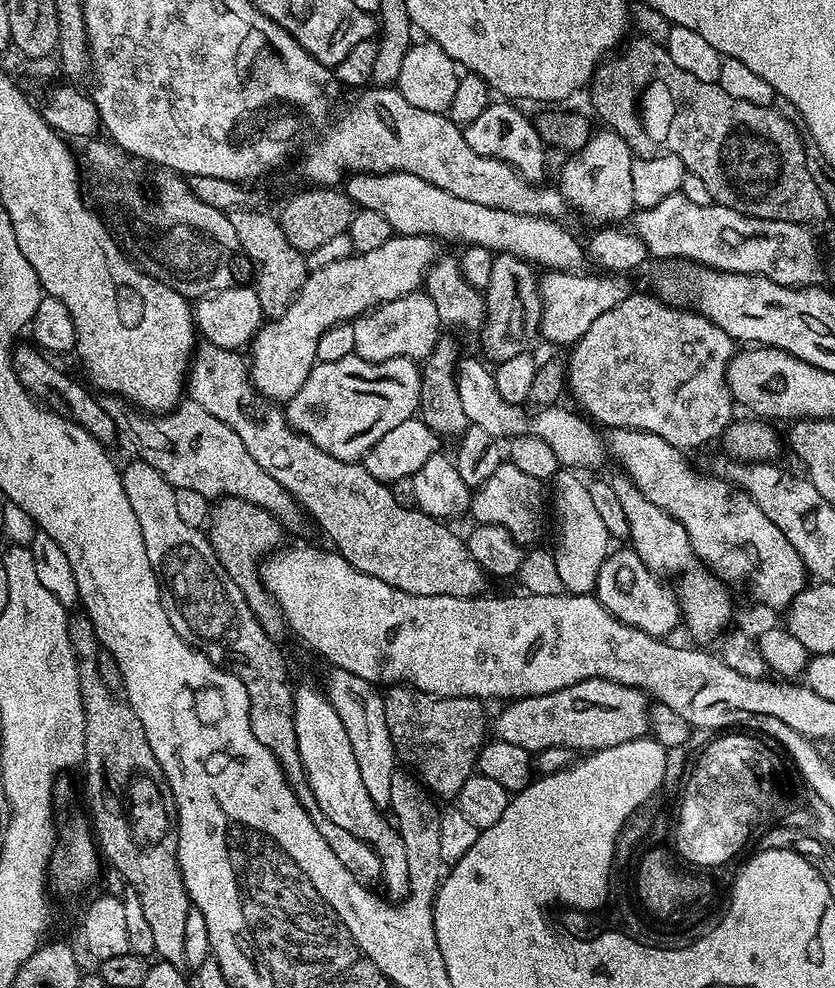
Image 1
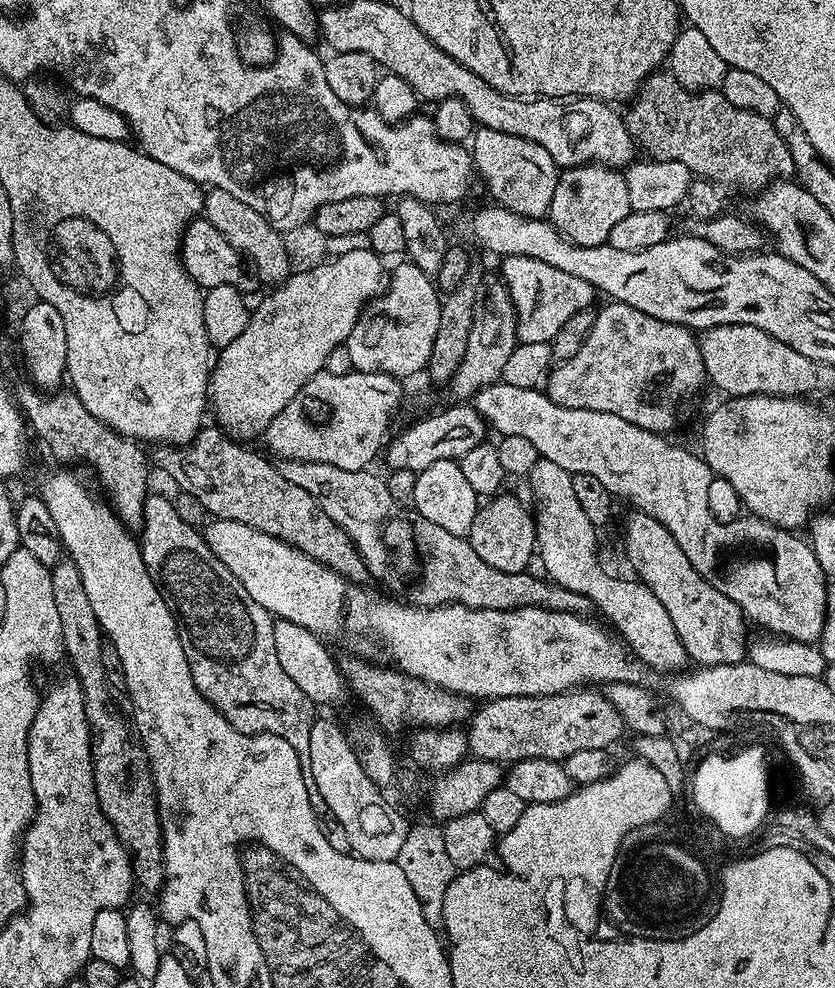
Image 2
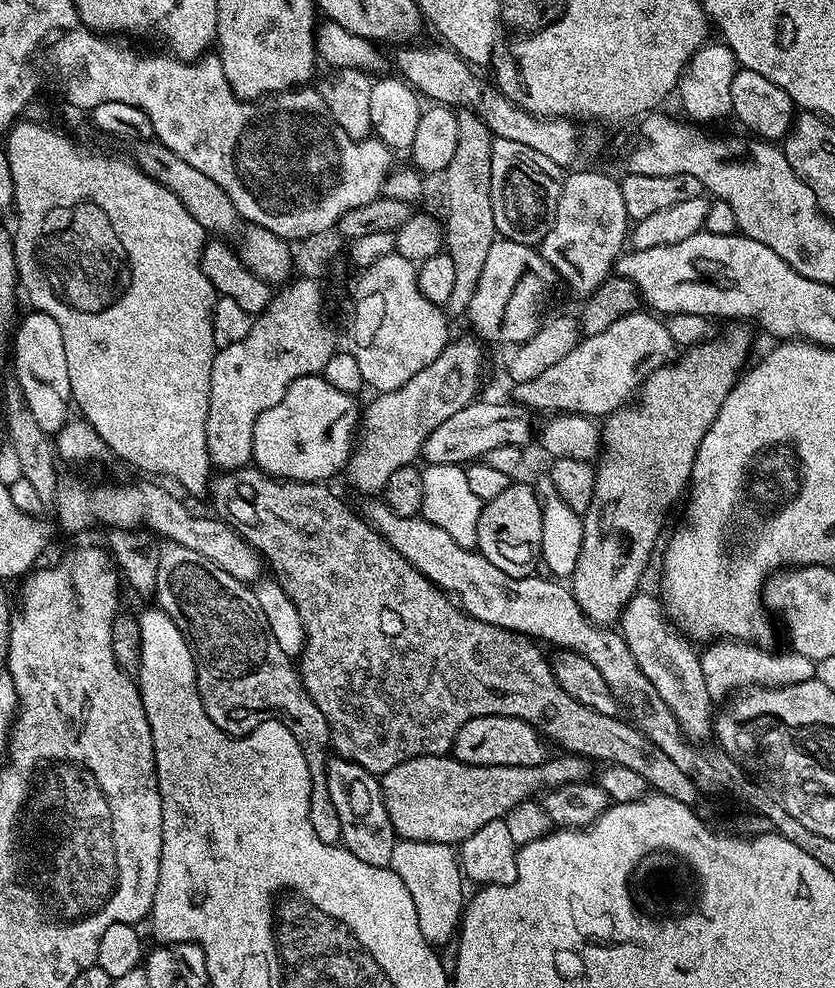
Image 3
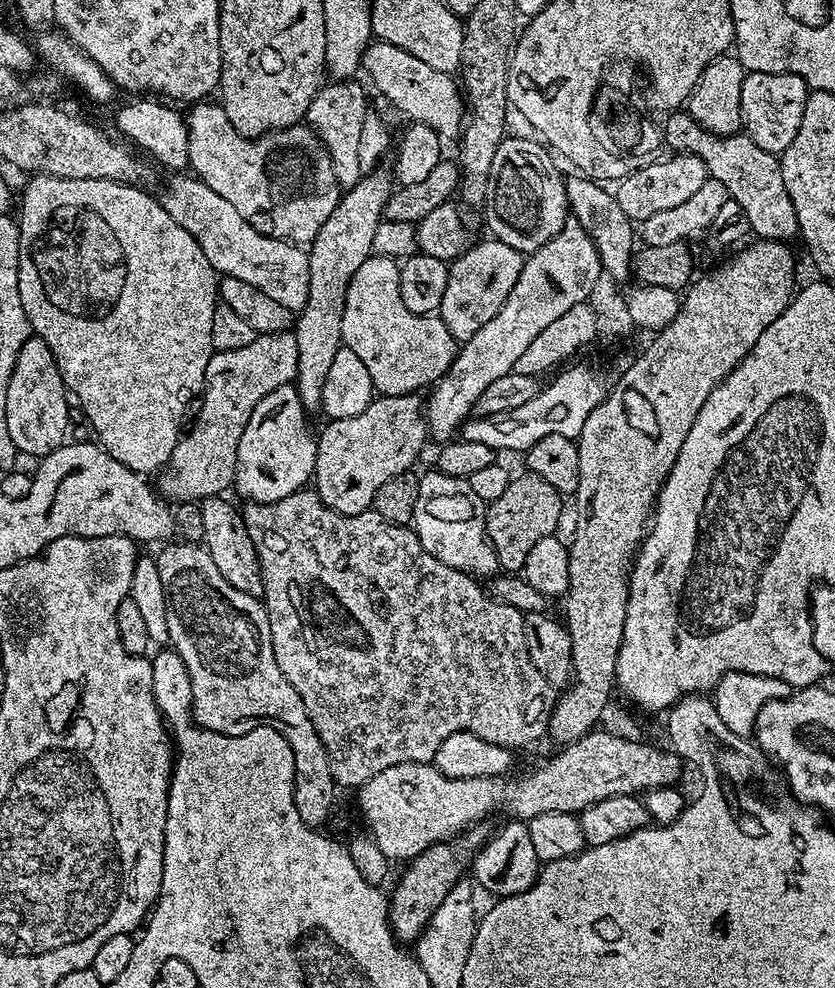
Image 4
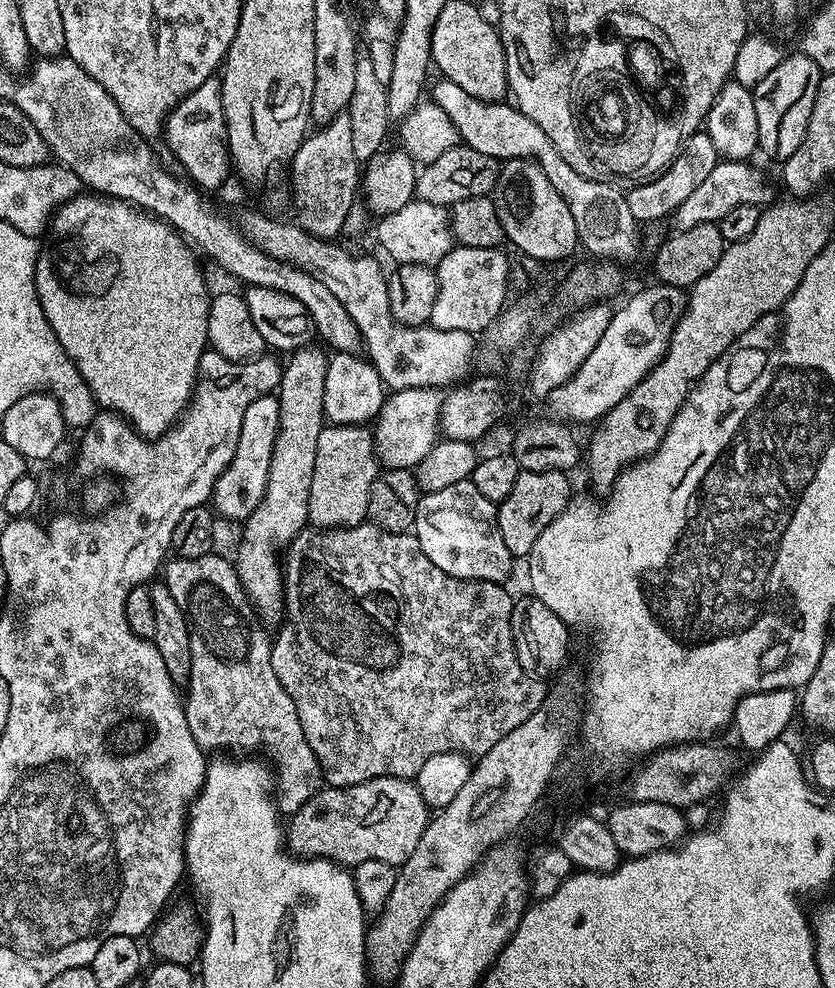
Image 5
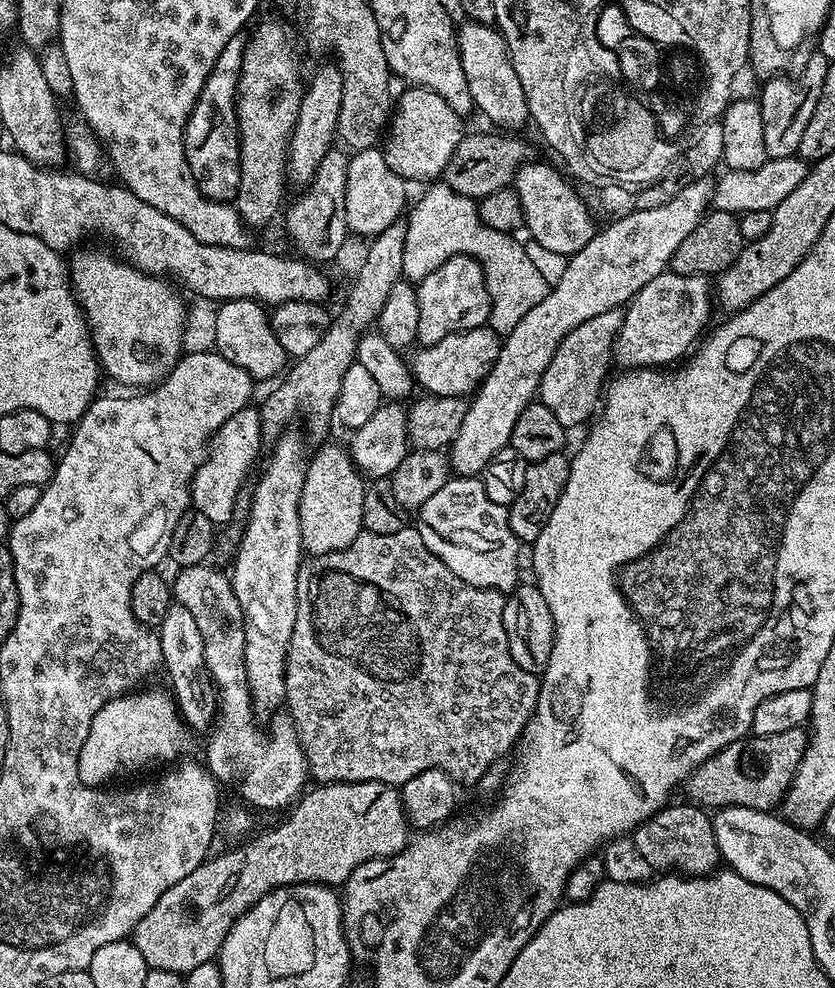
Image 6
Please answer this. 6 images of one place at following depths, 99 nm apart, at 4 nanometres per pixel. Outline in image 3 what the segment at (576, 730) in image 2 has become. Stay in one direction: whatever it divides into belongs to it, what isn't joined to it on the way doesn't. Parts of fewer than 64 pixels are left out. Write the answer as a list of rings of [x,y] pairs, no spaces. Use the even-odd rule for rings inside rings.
[[[472,716],[452,743],[451,755],[470,766],[538,766],[549,759],[549,745],[536,729],[509,716]]]

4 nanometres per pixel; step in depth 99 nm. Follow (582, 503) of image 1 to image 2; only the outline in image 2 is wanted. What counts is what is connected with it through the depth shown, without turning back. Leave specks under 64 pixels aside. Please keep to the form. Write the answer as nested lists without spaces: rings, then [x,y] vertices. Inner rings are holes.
[[[542,458],[526,478],[534,500],[532,508],[536,522],[537,553],[546,572],[544,574],[551,583],[582,594],[591,601],[621,640],[651,671],[681,673],[687,667],[689,659],[670,614],[654,592],[639,579],[618,579],[601,568],[596,556],[598,530],[583,513],[582,506],[575,497],[572,478],[572,473],[562,466]]]

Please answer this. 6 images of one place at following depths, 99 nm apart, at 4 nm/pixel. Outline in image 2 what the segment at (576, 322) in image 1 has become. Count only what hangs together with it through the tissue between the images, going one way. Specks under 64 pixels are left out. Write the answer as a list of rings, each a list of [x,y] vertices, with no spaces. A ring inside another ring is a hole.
[[[506,256],[501,264],[504,264],[500,268],[504,275],[501,276],[502,282],[512,297],[512,305],[516,307],[516,339],[521,344],[552,344],[562,326],[576,312],[591,309],[592,299],[598,296],[597,289],[590,282],[582,282],[582,278],[566,274],[566,270],[554,270],[554,266],[538,262],[538,258]]]

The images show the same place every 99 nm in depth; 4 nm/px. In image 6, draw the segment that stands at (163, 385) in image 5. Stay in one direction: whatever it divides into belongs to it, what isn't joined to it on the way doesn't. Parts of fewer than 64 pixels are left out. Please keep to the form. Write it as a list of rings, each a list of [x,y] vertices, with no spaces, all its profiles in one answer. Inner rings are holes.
[[[96,248],[80,251],[71,253],[70,283],[92,333],[92,348],[103,375],[120,384],[129,384],[132,390],[159,384],[182,355],[183,298],[167,279],[142,272],[119,255],[111,256]]]

